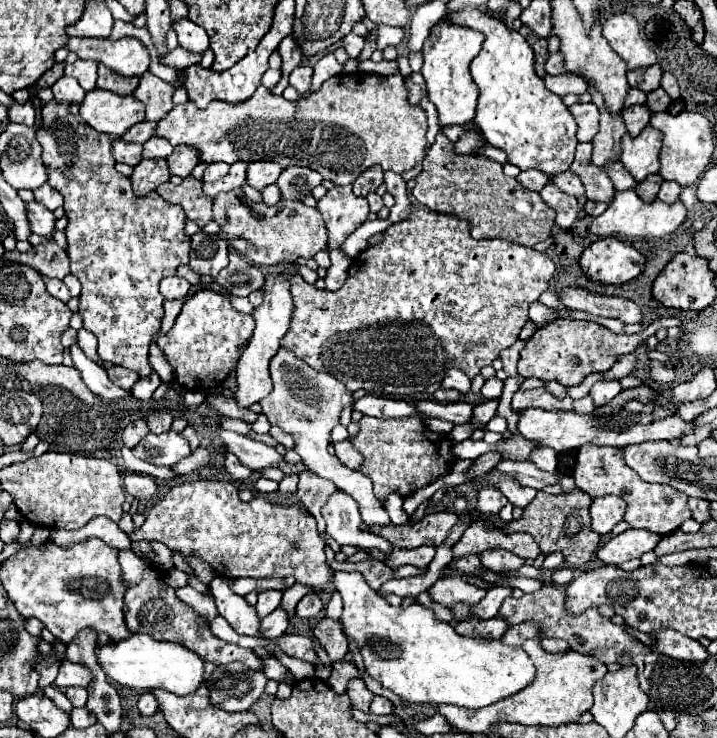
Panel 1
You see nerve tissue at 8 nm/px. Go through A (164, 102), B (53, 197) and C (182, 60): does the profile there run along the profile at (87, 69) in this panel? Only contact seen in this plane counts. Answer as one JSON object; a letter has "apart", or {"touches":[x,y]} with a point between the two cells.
{"A":"apart","B":"apart","C":"apart"}

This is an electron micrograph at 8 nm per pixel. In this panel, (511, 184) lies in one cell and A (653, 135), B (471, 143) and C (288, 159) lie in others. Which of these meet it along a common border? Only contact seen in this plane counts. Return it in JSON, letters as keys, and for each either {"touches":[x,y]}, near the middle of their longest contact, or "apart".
{"A":"apart","B":{"touches":[461,153]},"C":{"touches":[424,154]}}

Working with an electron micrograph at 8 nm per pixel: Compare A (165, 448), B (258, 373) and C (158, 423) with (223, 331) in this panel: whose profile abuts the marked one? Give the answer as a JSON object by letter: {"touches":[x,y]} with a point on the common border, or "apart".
{"A":"apart","B":{"touches":[247,342]},"C":"apart"}

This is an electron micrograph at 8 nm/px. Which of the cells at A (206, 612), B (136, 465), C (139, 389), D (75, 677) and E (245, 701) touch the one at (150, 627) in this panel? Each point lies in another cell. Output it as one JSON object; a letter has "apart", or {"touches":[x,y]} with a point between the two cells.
{"A":{"touches":[190,606]},"B":"apart","C":"apart","D":"apart","E":{"touches":[242,664]}}

